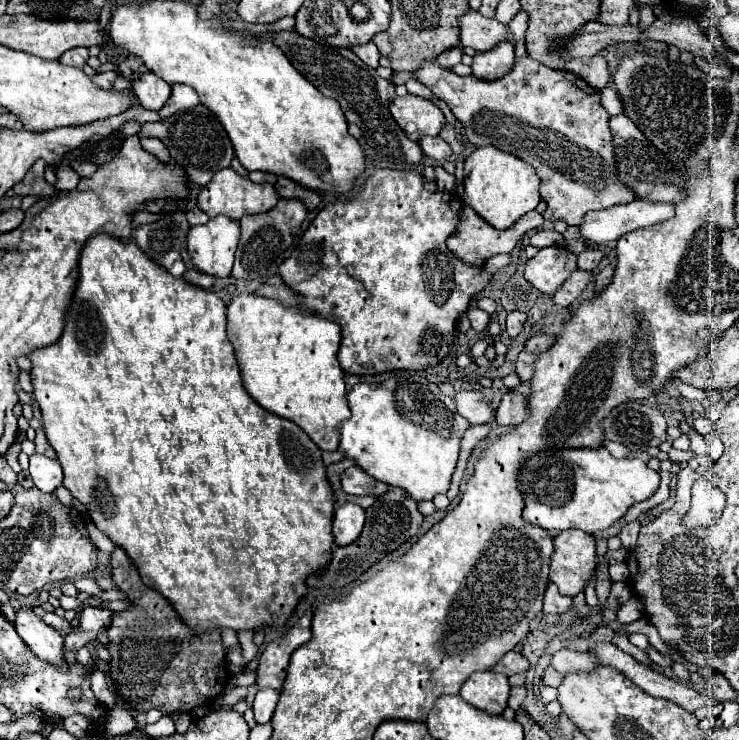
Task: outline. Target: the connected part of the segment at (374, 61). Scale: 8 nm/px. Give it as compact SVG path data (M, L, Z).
M372 42L362 44L362 46L354 46L352 50L354 50L354 54L356 54L364 64L368 64L368 66L372 66L372 68L378 68L380 52L378 52L378 48L376 48Z

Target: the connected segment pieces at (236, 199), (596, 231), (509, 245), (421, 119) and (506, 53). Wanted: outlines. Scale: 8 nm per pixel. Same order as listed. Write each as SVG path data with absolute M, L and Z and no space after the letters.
M222 168L220 172L216 172L212 180L204 188L200 188L200 196L198 196L198 208L204 210L210 218L216 214L224 214L232 220L240 220L244 214L268 212L270 208L276 206L276 202L278 202L278 194L272 184L268 182L256 184L250 178L240 176L234 168Z
M634 200L630 204L612 206L600 212L588 212L580 224L580 234L586 242L608 244L616 242L626 232L664 222L674 216L674 204L650 204Z
M464 206L462 214L460 214L460 228L458 232L448 240L448 248L464 262L468 264L480 264L482 260L488 260L492 258L494 254L508 254L514 250L514 246L520 242L520 238L528 232L528 230L534 230L534 228L540 228L544 222L544 216L538 212L538 210L532 210L528 214L524 214L516 224L514 228L508 228L508 230L496 230L492 228L484 218L480 218L470 206Z
M414 94L394 98L390 104L390 114L406 132L406 136L416 142L420 140L420 136L440 134L440 130L446 124L442 110L432 100Z
M502 42L494 50L474 56L472 76L480 78L480 80L488 80L488 82L500 80L502 76L506 76L512 70L514 58L516 58L514 46L508 42Z

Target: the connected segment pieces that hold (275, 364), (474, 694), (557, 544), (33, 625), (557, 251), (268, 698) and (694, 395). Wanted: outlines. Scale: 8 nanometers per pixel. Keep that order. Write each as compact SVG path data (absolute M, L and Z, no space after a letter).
M242 292L228 304L228 332L230 342L236 348L238 364L242 370L242 382L248 394L272 414L296 422L320 450L334 452L340 440L340 426L350 416L346 402L344 370L338 362L340 326L304 306L284 306L282 302L254 292Z
M488 670L476 672L462 684L460 696L474 708L498 716L508 706L508 696L510 696L508 678L504 674L494 674Z
M564 530L554 538L550 580L564 596L576 596L592 580L596 568L596 540L582 530Z
M20 608L16 612L14 628L26 646L44 662L52 666L62 666L64 660L64 638L60 632L44 624L30 608Z
M564 246L540 248L534 258L528 260L524 276L544 294L554 294L562 282L576 270L576 254Z
M260 688L258 690L258 694L254 698L254 704L252 704L254 718L256 718L258 724L270 722L272 714L274 714L274 708L278 704L278 698L280 698L280 694L274 688Z
M672 378L672 384L678 388L678 392L686 398L686 400L704 400L706 398L706 394L704 394L704 390L698 390L698 388L692 388L692 386L688 386L688 384L684 384L684 382L680 382L678 378Z

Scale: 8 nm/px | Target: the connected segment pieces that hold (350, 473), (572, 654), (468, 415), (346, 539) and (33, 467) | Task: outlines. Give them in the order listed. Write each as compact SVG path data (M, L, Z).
M352 466L348 468L342 478L342 490L346 494L358 494L358 496L364 496L364 494L370 494L370 496L380 496L388 490L388 484L380 482L380 480L372 480L368 474L364 474L358 466Z
M562 648L552 656L552 668L558 670L560 674L590 672L590 670L598 668L598 664L596 664L596 658L590 652L576 652L576 650Z
M456 392L456 412L470 424L486 424L494 414L482 392Z
M346 502L334 514L334 544L348 546L352 544L364 526L364 510L358 504Z
M34 454L30 456L30 476L42 492L54 492L62 484L62 466L58 460Z

